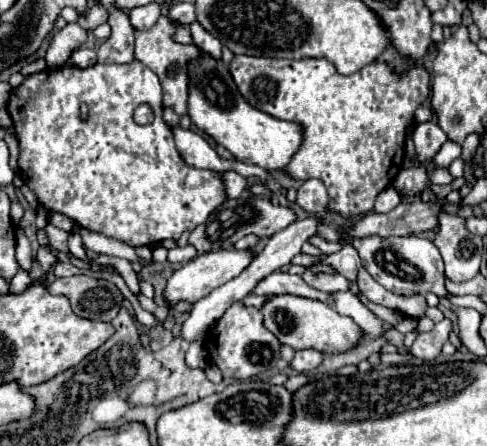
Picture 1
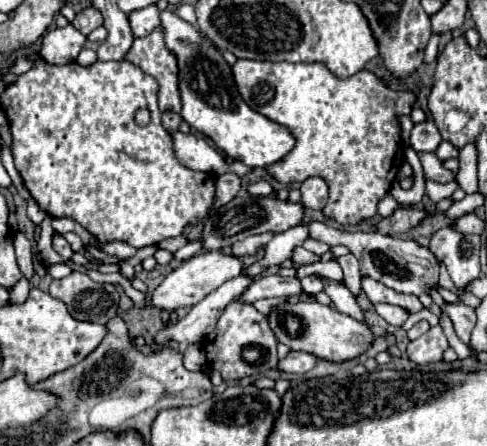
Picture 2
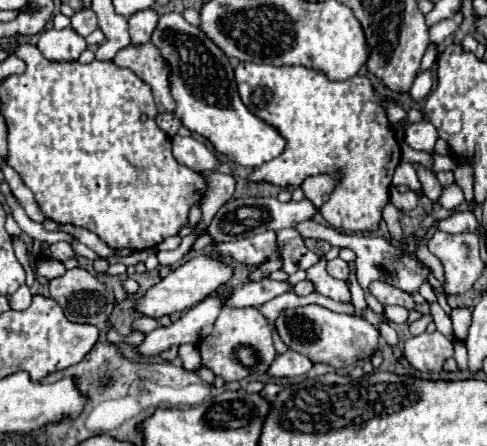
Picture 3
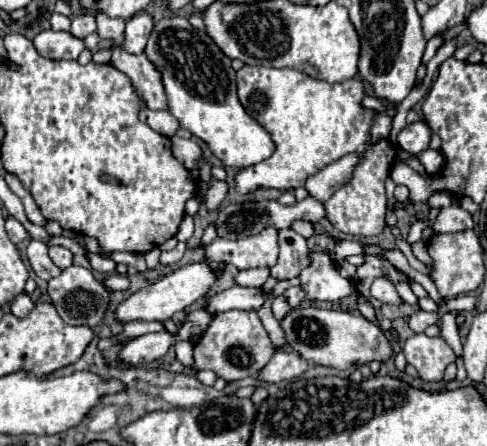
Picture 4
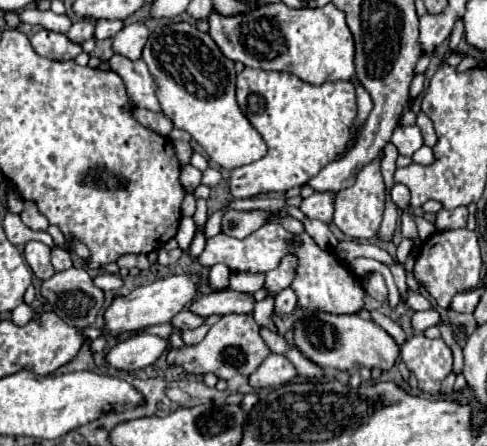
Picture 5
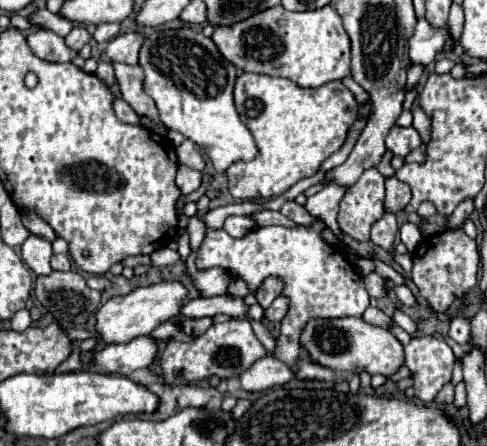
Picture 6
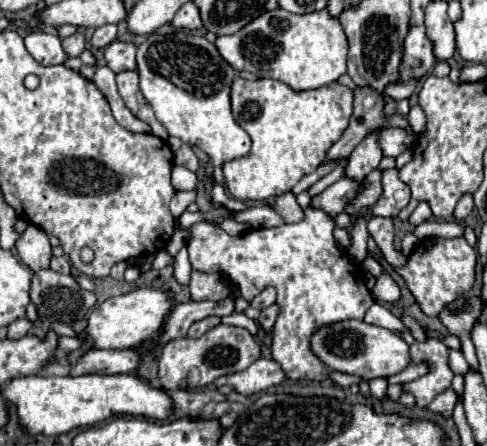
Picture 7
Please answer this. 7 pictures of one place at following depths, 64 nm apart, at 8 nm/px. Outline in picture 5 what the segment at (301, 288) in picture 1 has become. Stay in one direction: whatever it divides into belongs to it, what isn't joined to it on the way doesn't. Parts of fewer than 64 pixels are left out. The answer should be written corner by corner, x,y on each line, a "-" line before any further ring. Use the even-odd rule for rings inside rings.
224,288
218,292
212,292
208,296
200,296
196,302
192,302
190,310
198,316
224,316
224,314
250,314
256,306
254,294
244,294
244,292
236,292
232,288

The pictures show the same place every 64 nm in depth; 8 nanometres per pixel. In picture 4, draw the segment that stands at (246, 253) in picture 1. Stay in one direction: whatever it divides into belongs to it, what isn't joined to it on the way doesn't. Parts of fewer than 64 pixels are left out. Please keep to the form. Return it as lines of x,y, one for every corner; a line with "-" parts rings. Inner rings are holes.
206,260
182,266
182,268
174,270
172,274
164,276
162,280
134,292
124,304
118,306
116,318
122,322
130,322
130,320
158,320
158,322
162,322
166,318
170,318
172,314
182,312
188,306
192,306
194,302
198,302
200,298
204,298
216,282
218,282
218,274

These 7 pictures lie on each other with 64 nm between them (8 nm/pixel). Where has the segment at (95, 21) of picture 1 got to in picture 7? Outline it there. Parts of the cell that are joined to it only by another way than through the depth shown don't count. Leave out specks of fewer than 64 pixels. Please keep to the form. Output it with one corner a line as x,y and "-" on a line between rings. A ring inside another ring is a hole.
78,30
76,34
68,36
62,40
62,46
66,50
66,54
72,58
72,56
80,56
80,52
86,48
86,36
82,30

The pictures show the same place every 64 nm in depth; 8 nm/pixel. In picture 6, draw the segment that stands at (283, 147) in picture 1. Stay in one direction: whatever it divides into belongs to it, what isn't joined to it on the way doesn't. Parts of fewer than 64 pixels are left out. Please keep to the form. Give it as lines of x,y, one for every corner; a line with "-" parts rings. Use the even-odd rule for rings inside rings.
190,26
154,30
142,44
140,64
146,72
146,92
154,98
164,126
182,132
186,138
198,144
202,152
212,160
216,172
228,170
234,162
256,158
256,140
252,140
252,132
248,132
246,124
240,120
234,106
232,92
236,82
236,66
222,58
222,54
210,38
206,38
202,32
192,30

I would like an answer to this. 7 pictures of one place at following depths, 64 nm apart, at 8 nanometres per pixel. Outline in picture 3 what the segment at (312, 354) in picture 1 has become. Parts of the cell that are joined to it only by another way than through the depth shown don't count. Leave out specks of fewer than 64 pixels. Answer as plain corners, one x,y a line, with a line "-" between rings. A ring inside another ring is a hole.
288,350
284,354
278,354
276,360
272,362
268,374
274,378
284,378
284,376
300,376
306,374
310,368
314,366
312,360
308,360
308,356

